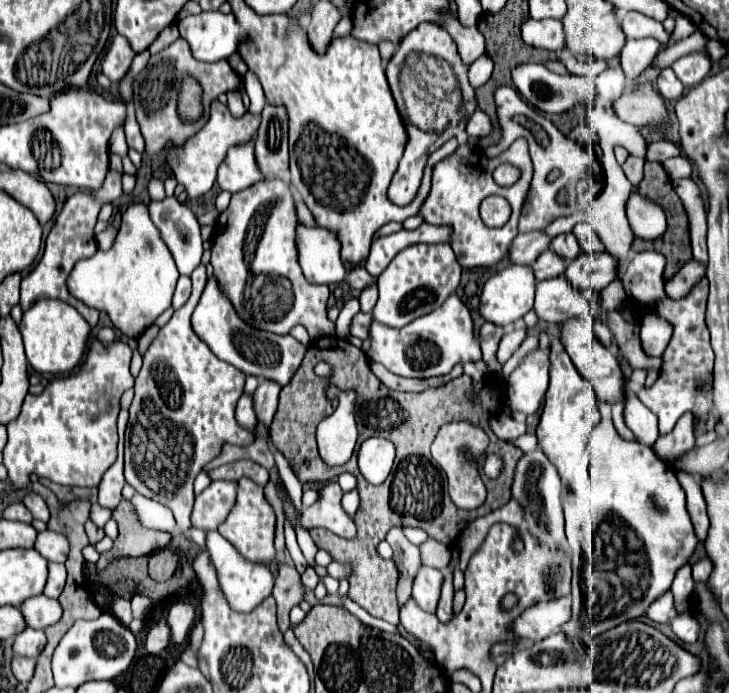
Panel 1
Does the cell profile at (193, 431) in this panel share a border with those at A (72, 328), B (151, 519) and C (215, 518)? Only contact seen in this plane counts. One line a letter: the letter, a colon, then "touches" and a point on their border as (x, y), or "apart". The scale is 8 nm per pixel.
A: apart
B: touches (152, 499)
C: touches (191, 511)

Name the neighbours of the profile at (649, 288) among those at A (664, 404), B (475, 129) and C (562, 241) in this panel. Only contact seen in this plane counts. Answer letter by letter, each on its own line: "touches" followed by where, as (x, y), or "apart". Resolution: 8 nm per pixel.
A: touches (650, 305)
B: apart
C: apart

